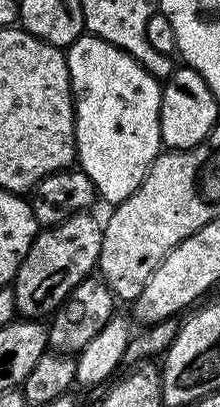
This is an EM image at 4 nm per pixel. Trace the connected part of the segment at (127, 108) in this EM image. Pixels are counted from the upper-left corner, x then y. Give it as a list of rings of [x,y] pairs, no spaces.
[[[88,32],[70,44],[65,59],[73,93],[76,165],[109,204],[127,200],[163,150],[159,132],[162,83],[127,52]]]

